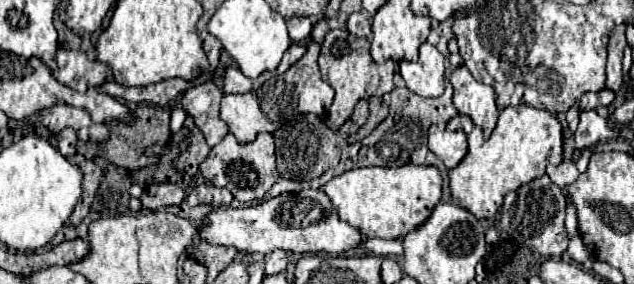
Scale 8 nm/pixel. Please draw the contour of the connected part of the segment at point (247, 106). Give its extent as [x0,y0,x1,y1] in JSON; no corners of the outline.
[220,42,334,144]

